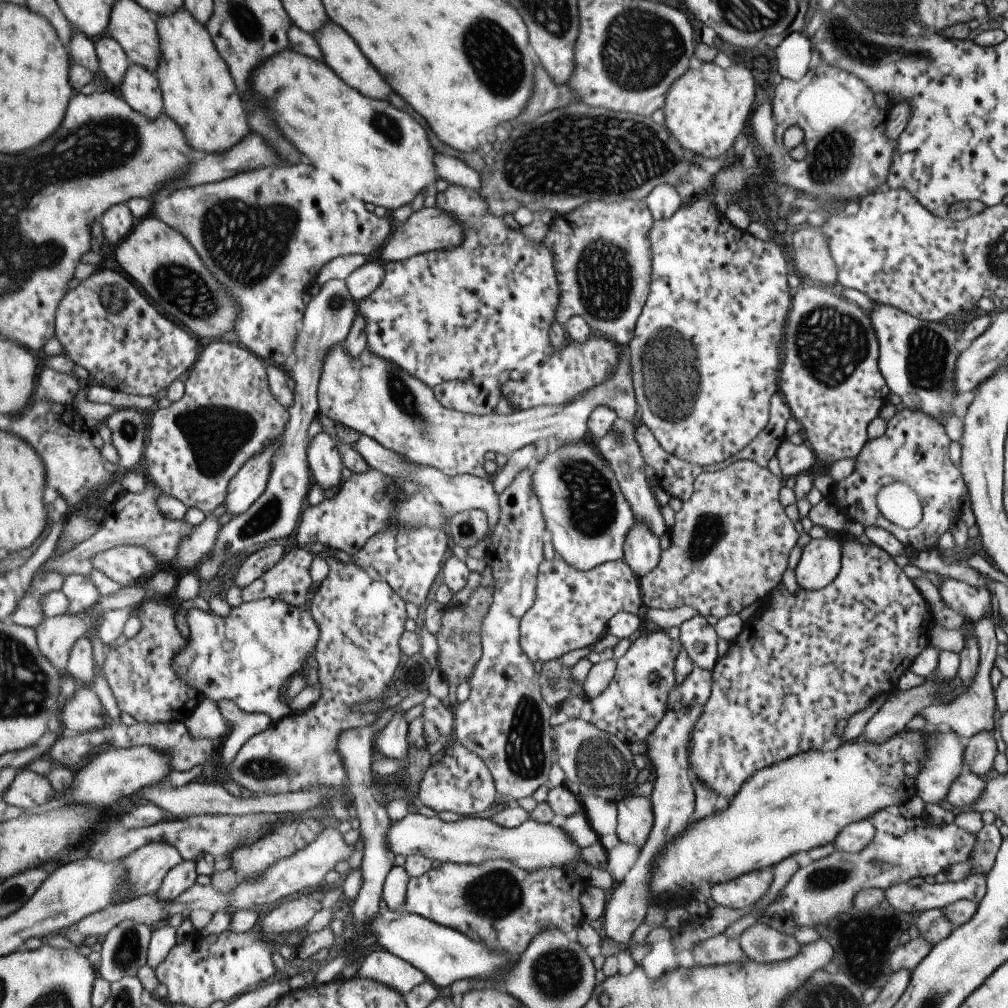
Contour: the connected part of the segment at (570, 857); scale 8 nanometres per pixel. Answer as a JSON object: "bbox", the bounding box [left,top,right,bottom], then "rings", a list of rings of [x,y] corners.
{"bbox":[386,814,583,871],"rings":[[[407,814],[398,822],[390,822],[386,831],[387,851],[394,856],[407,857],[419,854],[428,860],[438,860],[442,863],[474,863],[480,864],[492,859],[509,860],[517,864],[524,871],[536,871],[540,867],[573,867],[578,861],[583,861],[580,849],[577,849],[559,828],[556,822],[538,824],[532,819],[525,820],[520,826],[503,829],[491,820],[485,818],[461,817],[455,822],[442,822],[437,817],[421,816],[421,814]]]}

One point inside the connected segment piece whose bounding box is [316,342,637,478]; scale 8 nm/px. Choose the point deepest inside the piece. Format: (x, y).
(369, 395)

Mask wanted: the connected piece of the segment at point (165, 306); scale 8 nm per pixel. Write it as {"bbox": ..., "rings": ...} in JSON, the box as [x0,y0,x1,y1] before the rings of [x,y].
{"bbox":[112,216,236,343],"rings":[[[145,216],[135,221],[134,228],[112,251],[125,276],[136,282],[161,312],[179,320],[197,340],[206,343],[220,340],[222,332],[232,330],[236,305],[207,272],[187,240],[174,229]]]}

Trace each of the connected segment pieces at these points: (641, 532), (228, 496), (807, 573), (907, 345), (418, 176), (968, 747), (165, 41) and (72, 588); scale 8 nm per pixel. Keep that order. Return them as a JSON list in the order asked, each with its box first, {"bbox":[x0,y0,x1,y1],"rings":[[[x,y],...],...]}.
[{"bbox":[622,519,660,578],"rings":[[[637,519],[634,520],[632,528],[627,532],[622,548],[622,560],[637,578],[650,572],[660,558],[658,537],[652,534],[645,523],[640,523]]]},{"bbox":[223,440,278,517],"rings":[[[278,440],[245,462],[232,477],[223,500],[225,513],[237,517],[246,512],[263,493],[270,472],[270,459],[278,448]]]},{"bbox":[794,534,840,590],"rings":[[[832,534],[829,538],[811,539],[800,550],[794,569],[799,589],[817,590],[829,585],[840,570],[840,545]]]},{"bbox":[866,303,960,425],"rings":[[[873,303],[874,308],[872,312],[866,312],[869,315],[871,322],[871,327],[875,332],[875,337],[878,343],[878,370],[881,377],[884,379],[886,386],[891,394],[894,394],[899,398],[901,404],[905,409],[910,409],[911,411],[924,413],[929,419],[932,419],[935,423],[943,425],[948,419],[951,419],[953,414],[953,401],[956,399],[956,389],[954,386],[954,375],[955,375],[955,362],[957,361],[960,352],[956,348],[957,334],[953,330],[946,328],[945,323],[933,323],[919,321],[918,319],[912,318],[901,310],[892,308],[891,306],[879,305]]]},{"bbox":[251,48,438,211],"rings":[[[287,48],[261,64],[259,72],[253,72],[251,84],[255,88],[255,96],[265,100],[273,110],[275,122],[279,124],[283,136],[303,154],[303,158],[309,158],[315,169],[329,174],[363,204],[393,211],[410,204],[419,192],[437,182],[438,174],[435,174],[433,164],[435,152],[425,136],[425,130],[409,114],[393,108],[391,104],[361,96],[343,84],[323,62],[309,60]]]},{"bbox":[963,731,997,777],"rings":[[[983,731],[971,736],[964,746],[963,761],[969,766],[969,771],[981,777],[992,772],[994,757],[997,753],[995,738],[989,731]]]},{"bbox":[154,8,249,152],"rings":[[[185,8],[168,16],[157,15],[154,18],[160,41],[160,60],[154,76],[162,97],[162,112],[171,120],[175,120],[175,124],[179,124],[187,147],[191,149],[193,146],[193,152],[227,152],[227,148],[235,146],[243,140],[243,136],[249,134],[249,128],[245,126],[245,114],[225,62],[214,48],[206,28],[199,25]]]},{"bbox":[60,575,100,616],"rings":[[[68,575],[64,578],[60,592],[65,596],[68,606],[66,616],[76,616],[91,609],[100,596],[89,578],[80,575]]]}]

